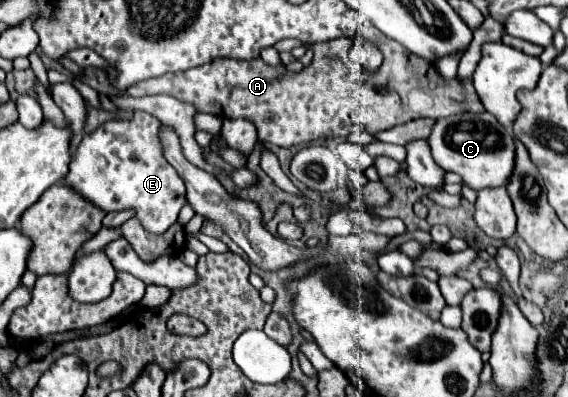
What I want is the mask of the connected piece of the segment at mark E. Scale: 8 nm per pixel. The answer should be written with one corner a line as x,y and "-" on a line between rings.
136,110
132,120
106,122
94,134
86,134
70,162
70,172
64,178
66,186
104,212
134,208
148,232
166,232
178,220
178,212
186,202
186,190
162,154
162,144
156,136
158,128
158,118

